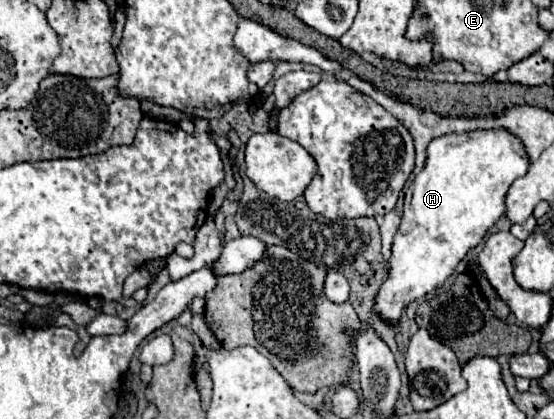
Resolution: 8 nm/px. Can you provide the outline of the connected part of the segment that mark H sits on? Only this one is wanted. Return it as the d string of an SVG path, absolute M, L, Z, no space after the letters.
M503 127L475 129L475 131L467 131L467 133L447 133L447 135L441 135L441 137L433 139L433 141L429 143L429 147L427 147L427 161L425 161L423 171L415 177L413 185L411 185L409 191L407 191L409 197L405 197L403 221L401 221L401 227L399 227L399 231L397 231L397 235L395 235L395 241L393 241L393 255L391 255L391 265L389 265L389 277L387 277L383 289L379 291L377 299L375 299L375 311L377 311L383 319L395 323L395 321L399 321L399 317L401 317L401 309L403 309L405 305L409 305L409 303L415 301L417 297L427 295L427 293L435 291L437 287L441 287L441 285L451 277L451 273L455 271L455 267L459 265L459 261L467 255L467 251L473 249L475 245L479 245L479 241L485 237L485 233L487 233L487 231L495 225L495 221L505 213L505 209L507 209L507 207L505 207L505 197L507 197L509 187L513 185L515 179L525 177L527 171L529 171L529 157L527 157L527 151L525 151L523 143L519 141L517 135L511 135L511 133L509 133L507 129L503 129Z

